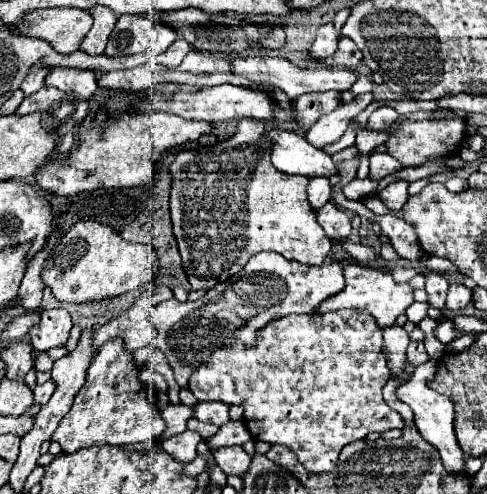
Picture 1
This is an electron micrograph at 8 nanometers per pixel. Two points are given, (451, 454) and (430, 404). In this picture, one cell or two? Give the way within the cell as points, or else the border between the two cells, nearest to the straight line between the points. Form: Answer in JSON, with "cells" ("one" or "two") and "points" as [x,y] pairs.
{"cells":"one","points":[[452,453]]}

